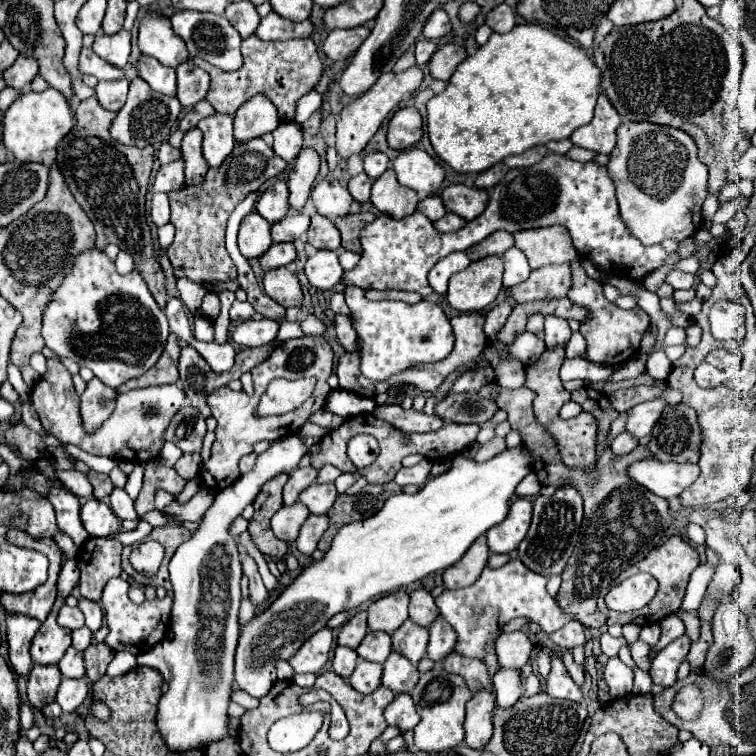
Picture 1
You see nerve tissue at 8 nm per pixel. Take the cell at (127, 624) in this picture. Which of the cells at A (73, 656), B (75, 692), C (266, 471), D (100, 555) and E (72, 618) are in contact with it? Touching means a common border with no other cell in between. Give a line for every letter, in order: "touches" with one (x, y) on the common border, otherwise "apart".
A: apart
B: apart
C: touches (170, 614)
D: touches (105, 585)
E: apart

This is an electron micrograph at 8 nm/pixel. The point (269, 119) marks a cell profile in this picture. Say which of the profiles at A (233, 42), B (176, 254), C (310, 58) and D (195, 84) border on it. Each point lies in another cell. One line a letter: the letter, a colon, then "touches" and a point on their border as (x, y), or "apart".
A: apart
B: touches (247, 140)
C: touches (268, 97)
D: apart

